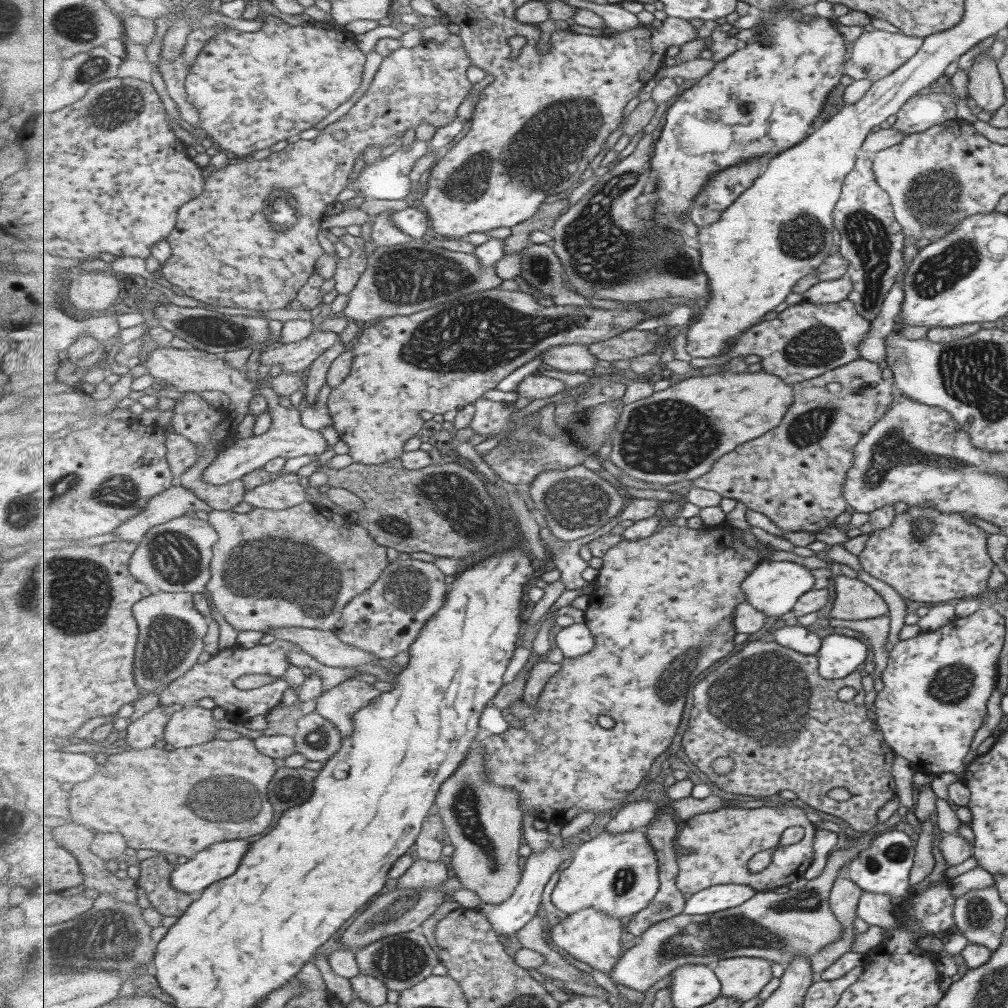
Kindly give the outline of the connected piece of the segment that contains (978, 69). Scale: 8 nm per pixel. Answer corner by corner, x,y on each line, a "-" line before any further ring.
989,51
979,54
969,69
967,80
968,97
974,100
974,106
990,112
992,116
1007,101
996,64
997,61
989,55

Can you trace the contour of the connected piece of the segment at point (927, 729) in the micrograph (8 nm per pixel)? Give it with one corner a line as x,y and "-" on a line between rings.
982,606
982,608
974,612
974,614
955,618
943,628
923,632
919,636
899,641
894,645
888,657
887,667
883,670
882,680
884,682
884,688
882,688
881,692
878,692
878,696
876,696
875,700
875,723
880,727
885,741
892,747
894,754
903,756
906,760
909,760
911,768
915,773
920,771
935,776
943,772
954,772
954,774
958,774
959,778
963,775
967,765
965,765
962,760
964,760
968,752
970,752
970,744
972,744
972,740
974,740
974,734
976,734
976,731
985,721
988,711
988,700
990,699
992,691
997,686
997,666
1001,650
1003,649
1005,635
1006,628
1004,616
1000,616
992,607

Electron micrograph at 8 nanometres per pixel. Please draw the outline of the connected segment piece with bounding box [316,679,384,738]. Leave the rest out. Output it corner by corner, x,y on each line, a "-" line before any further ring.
348,679
324,692
318,699
316,710
339,726
343,738
349,737
357,730
356,714
369,707
382,694
370,682

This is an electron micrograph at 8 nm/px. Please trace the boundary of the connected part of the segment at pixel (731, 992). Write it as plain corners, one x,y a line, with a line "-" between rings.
762,957
724,959
714,965
723,982
723,996
748,1002
758,998
774,980
773,960

